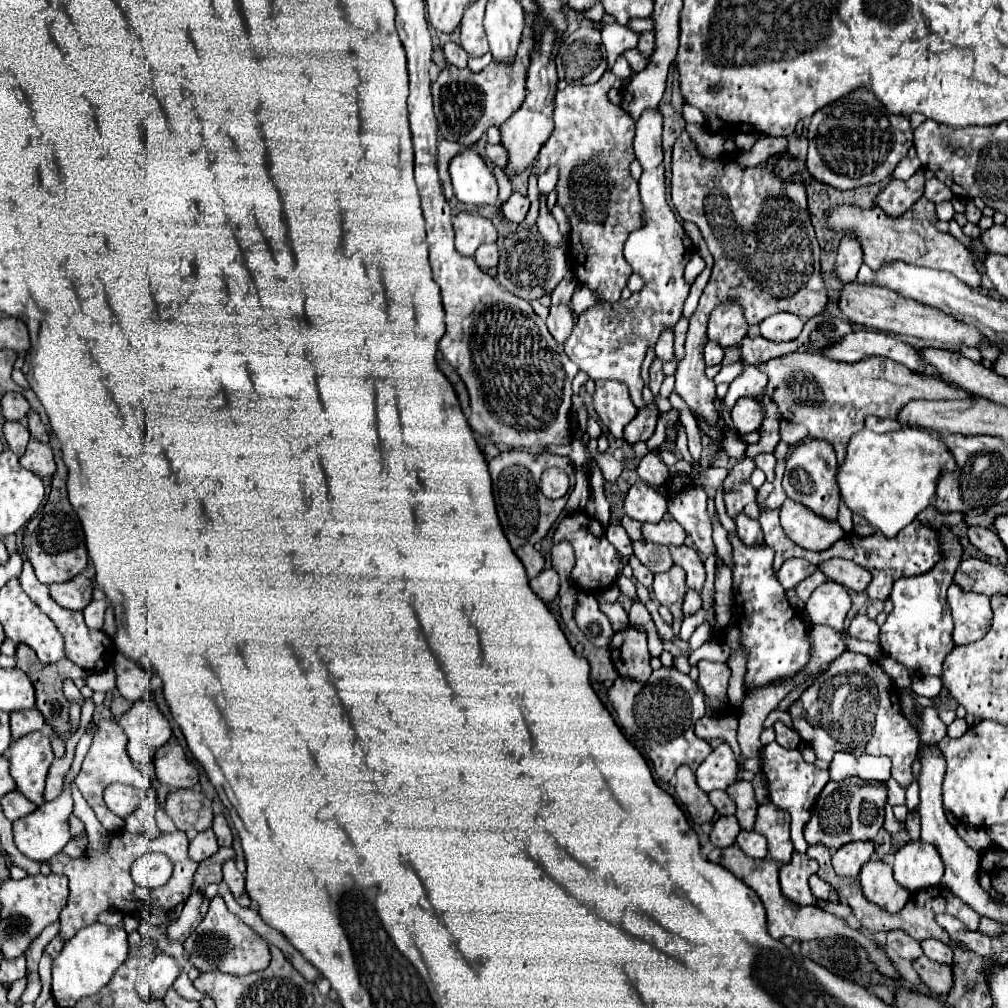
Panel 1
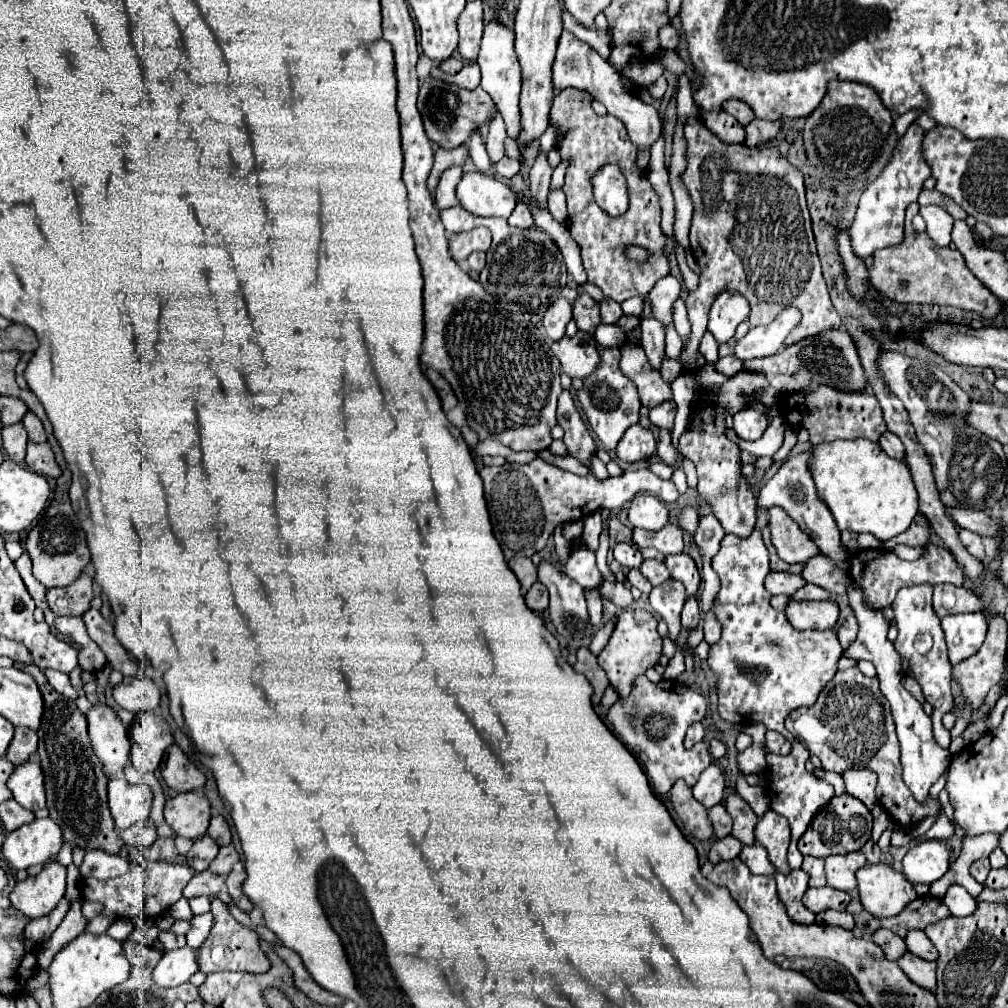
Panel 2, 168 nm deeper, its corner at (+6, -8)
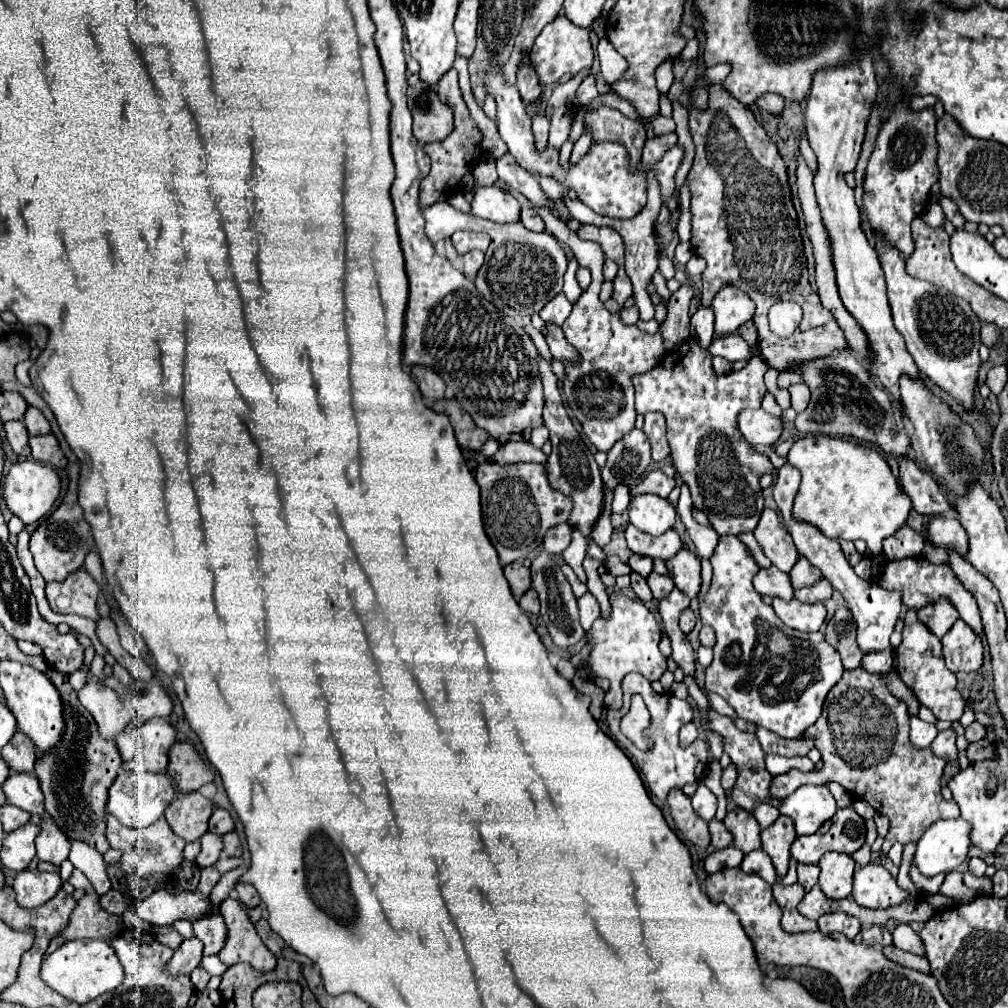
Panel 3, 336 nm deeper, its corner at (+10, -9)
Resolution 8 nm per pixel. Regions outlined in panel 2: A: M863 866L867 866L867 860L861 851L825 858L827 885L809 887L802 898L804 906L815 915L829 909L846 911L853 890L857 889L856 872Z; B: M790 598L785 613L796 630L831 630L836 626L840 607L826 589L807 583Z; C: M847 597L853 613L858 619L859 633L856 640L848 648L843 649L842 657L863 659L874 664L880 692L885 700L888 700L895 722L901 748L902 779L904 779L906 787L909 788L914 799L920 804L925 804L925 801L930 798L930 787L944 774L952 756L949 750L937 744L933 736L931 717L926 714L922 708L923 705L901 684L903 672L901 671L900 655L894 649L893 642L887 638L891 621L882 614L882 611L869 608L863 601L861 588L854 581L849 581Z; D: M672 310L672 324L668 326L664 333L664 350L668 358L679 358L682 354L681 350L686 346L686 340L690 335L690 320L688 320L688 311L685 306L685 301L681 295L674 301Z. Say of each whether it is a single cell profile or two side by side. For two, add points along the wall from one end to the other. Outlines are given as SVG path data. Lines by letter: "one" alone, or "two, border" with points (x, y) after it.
A: two, border (827, 885), (839, 889), (851, 892)
B: two, border (831, 598), (822, 600), (791, 599)
C: one
D: two, border (672, 320), (675, 331), (681, 340), (682, 348)

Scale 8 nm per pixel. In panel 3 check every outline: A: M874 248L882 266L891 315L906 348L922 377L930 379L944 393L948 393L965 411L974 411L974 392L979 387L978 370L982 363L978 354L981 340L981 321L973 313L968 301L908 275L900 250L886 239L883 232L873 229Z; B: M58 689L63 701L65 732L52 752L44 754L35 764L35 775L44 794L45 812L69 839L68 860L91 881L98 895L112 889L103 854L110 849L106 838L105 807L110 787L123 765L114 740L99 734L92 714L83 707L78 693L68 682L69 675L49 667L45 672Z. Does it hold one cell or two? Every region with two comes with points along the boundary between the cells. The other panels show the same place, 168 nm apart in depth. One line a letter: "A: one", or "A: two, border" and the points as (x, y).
A: one
B: two, border (69, 840), (84, 840), (102, 854)

